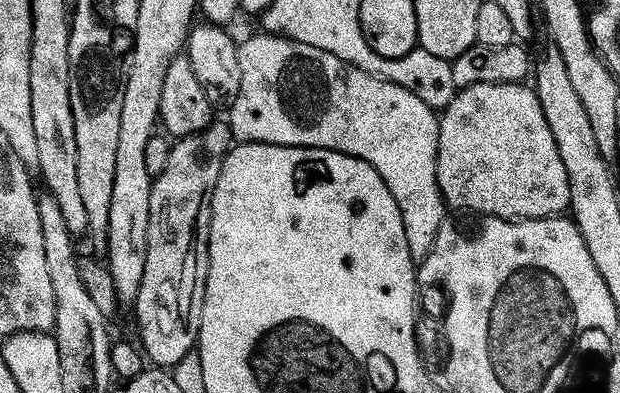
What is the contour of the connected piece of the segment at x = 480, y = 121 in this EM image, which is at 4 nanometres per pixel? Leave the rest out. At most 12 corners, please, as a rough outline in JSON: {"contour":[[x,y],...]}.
{"contour":[[517,82],[459,89],[438,120],[447,207],[555,216],[564,160]]}

